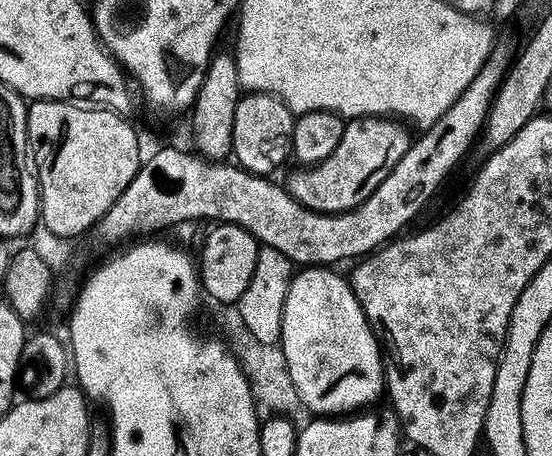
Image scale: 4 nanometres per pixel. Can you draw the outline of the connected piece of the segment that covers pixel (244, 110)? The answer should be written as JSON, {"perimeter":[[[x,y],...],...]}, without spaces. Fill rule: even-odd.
{"perimeter":[[[247,93],[235,110],[232,151],[235,161],[244,171],[254,176],[271,177],[291,157],[296,116],[276,96]]]}

